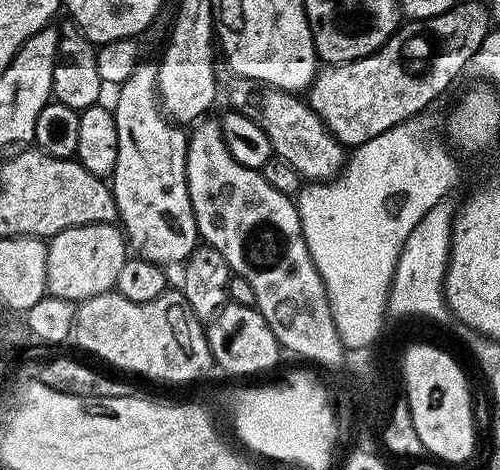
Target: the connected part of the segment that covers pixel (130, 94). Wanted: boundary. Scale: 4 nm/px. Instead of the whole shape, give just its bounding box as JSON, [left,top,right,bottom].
[110,63,198,266]

